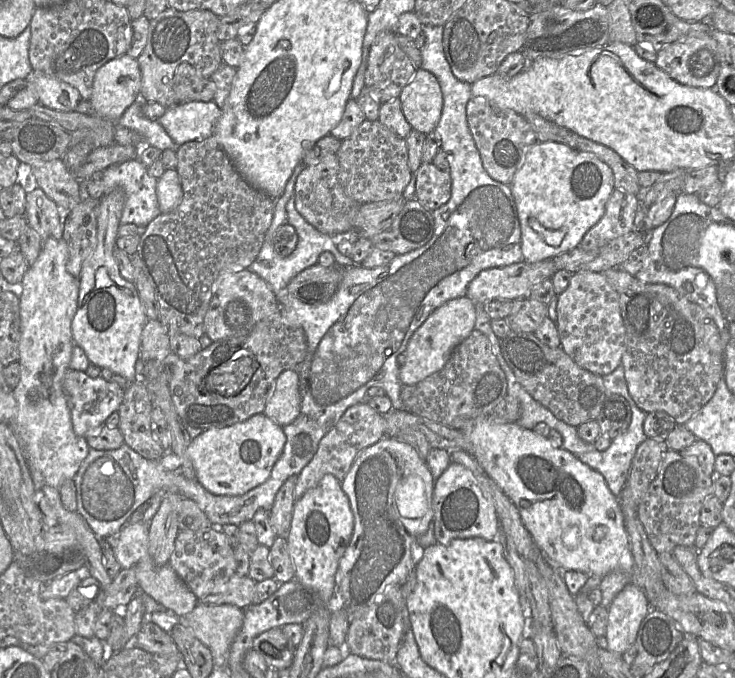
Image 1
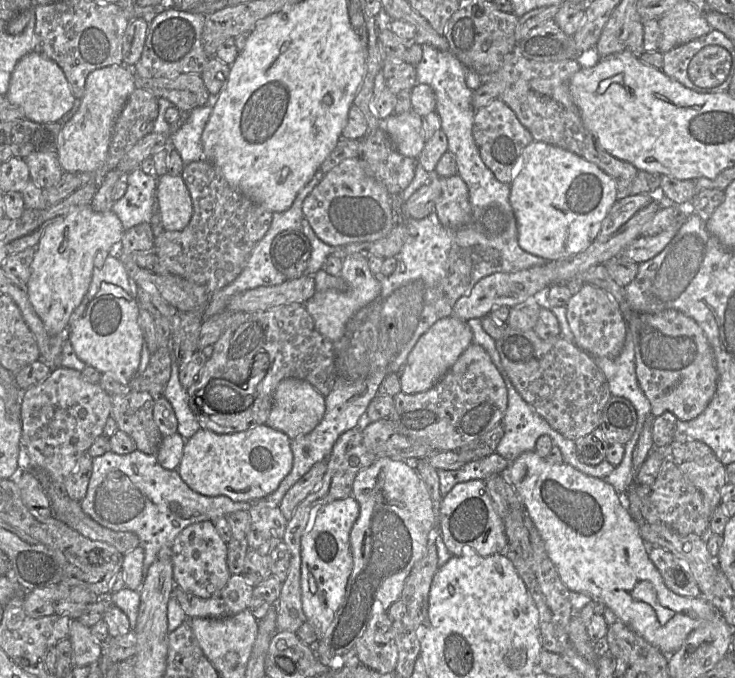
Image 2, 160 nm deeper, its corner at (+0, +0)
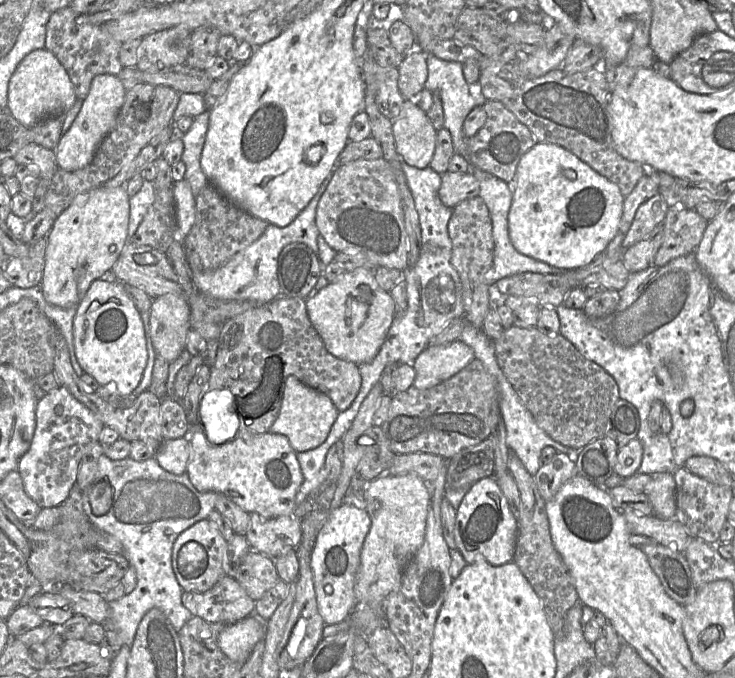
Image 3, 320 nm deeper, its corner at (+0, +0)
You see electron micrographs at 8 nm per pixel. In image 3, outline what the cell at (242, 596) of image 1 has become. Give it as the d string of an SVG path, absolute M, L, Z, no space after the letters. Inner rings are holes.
M226 575L206 592L183 591L182 603L193 616L210 623L231 624L255 612L255 601L235 578Z

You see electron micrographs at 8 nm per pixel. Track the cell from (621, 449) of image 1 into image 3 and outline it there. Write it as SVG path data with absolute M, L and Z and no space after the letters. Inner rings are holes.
M646 419L646 423L640 425L636 438L643 447L642 461L637 473L652 475L675 472L677 466L667 435L654 433Z

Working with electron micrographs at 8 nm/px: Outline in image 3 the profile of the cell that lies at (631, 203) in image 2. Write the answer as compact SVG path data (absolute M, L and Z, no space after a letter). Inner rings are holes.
M656 194L639 206L629 231L623 239L627 249L646 237L657 225L663 224L668 204L660 194Z

